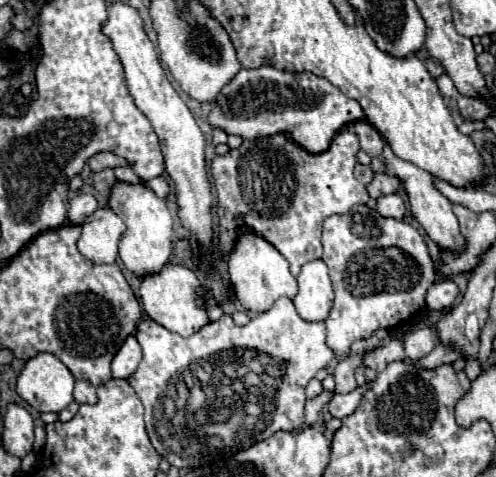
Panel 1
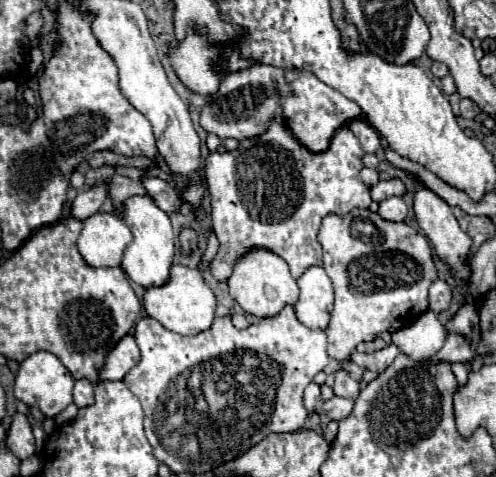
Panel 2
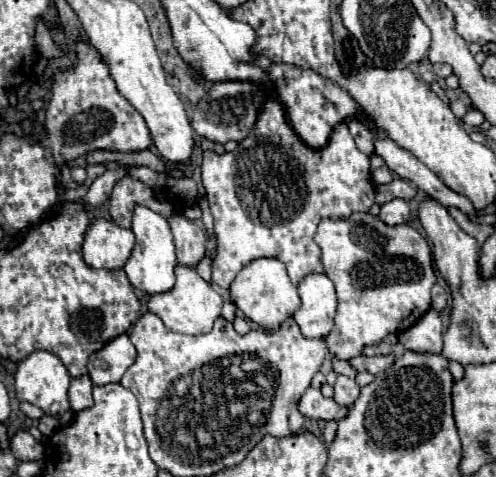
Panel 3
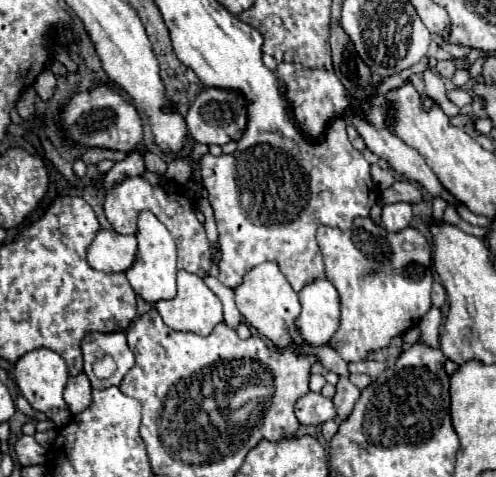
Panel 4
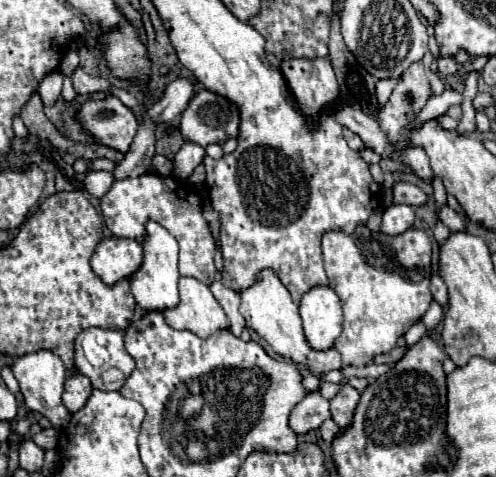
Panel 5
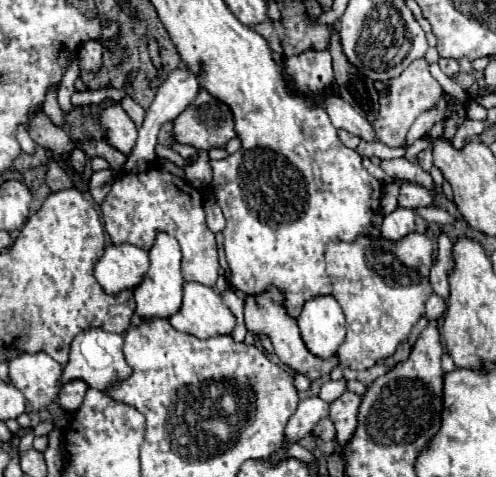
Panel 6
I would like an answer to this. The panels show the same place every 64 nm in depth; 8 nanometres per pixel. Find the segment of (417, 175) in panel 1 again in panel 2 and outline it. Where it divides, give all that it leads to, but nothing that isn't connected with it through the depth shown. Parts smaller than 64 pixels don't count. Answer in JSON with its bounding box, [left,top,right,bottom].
[414,182,472,280]

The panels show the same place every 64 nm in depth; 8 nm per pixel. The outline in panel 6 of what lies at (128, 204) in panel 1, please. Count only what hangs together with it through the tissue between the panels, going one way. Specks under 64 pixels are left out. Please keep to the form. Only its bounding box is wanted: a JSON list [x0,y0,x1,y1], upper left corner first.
[134,232,182,318]

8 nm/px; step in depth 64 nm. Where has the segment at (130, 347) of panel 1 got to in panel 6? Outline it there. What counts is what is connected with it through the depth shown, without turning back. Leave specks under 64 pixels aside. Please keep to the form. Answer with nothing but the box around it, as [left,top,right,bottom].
[62,332,132,390]

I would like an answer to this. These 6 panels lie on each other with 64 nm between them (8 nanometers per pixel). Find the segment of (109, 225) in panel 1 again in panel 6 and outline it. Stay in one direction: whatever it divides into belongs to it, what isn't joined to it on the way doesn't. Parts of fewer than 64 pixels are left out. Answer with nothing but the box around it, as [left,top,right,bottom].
[94,244,148,294]

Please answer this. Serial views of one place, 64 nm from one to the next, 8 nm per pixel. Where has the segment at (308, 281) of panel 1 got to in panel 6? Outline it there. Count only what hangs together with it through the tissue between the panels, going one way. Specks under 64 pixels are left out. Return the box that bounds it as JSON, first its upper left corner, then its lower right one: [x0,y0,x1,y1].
[298,294,344,356]

